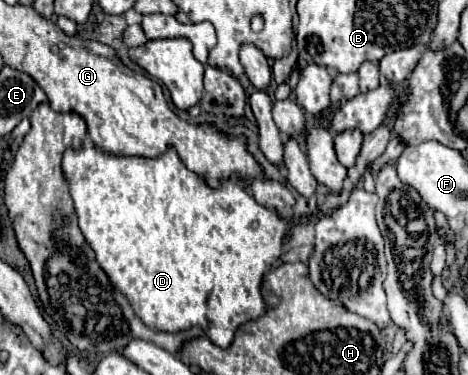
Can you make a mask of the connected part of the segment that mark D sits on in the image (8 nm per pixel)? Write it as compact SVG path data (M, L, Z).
M91 145L79 151L65 151L63 175L75 205L79 229L95 251L97 263L147 327L165 333L201 327L211 343L227 349L239 325L267 313L269 305L261 289L263 279L279 261L283 243L293 237L295 219L285 219L275 209L259 205L239 181L229 179L219 189L211 189L183 165L173 149L157 159L147 159L107 157Z

